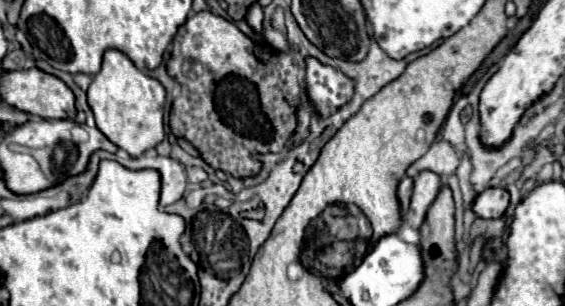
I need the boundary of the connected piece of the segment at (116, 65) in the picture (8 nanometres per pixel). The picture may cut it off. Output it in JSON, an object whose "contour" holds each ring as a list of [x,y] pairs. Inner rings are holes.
{"contour":[[[105,52],[101,70],[93,78],[87,96],[89,106],[95,114],[97,128],[131,156],[141,156],[145,150],[155,148],[163,140],[165,88],[159,80],[143,74],[123,52]]]}

